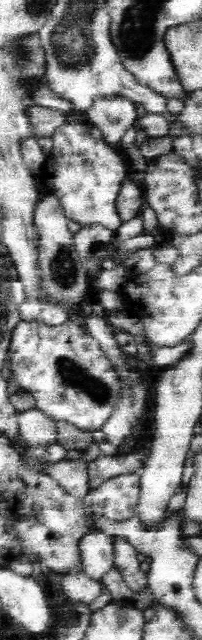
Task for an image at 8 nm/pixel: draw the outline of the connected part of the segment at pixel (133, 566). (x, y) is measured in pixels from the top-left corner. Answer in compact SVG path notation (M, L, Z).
M111 536L111 542L114 550L114 568L120 572L120 577L128 587L137 592L147 583L147 575L140 570L141 563L138 563L136 558L138 550L124 536Z

